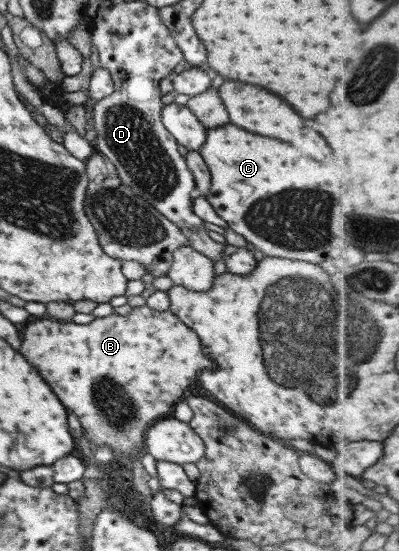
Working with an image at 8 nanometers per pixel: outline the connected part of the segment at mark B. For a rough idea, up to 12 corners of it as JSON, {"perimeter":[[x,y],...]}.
{"perimeter":[[169,310],[38,319],[18,352],[127,468],[215,366]]}

